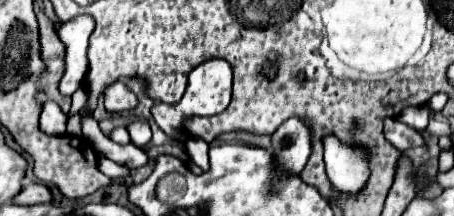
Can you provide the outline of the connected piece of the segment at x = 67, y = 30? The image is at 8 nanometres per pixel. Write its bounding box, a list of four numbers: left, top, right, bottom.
[59,16,91,96]

